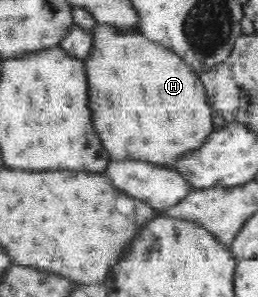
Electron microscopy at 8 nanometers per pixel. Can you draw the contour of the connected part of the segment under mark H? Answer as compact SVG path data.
M99 24L91 31L94 32L94 37L96 37L96 44L91 50L89 57L85 60L86 71L88 71L90 108L92 108L92 114L94 114L96 118L100 118L100 120L94 120L94 124L96 124L96 128L104 134L104 144L110 146L110 148L106 148L106 150L110 152L112 160L114 160L114 162L120 162L120 160L146 160L146 162L154 162L154 164L158 164L159 166L164 164L166 167L174 168L178 160L182 160L186 154L192 153L192 150L195 151L202 147L204 142L214 133L214 110L209 105L207 90L205 89L204 83L200 80L199 74L172 49L150 41L141 33L121 34L121 32L115 32L110 26L102 26Z

